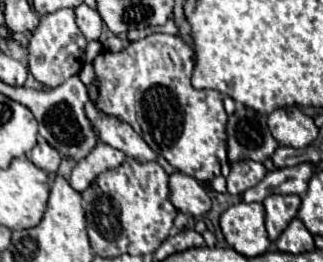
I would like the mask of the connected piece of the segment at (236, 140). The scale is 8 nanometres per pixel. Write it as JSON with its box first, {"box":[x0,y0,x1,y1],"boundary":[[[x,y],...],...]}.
{"box":[228,104,278,162],"boundary":[[[242,104],[236,106],[236,112],[228,118],[228,160],[256,160],[264,162],[274,154],[278,142],[272,138],[266,114],[258,114],[252,108]]]}

